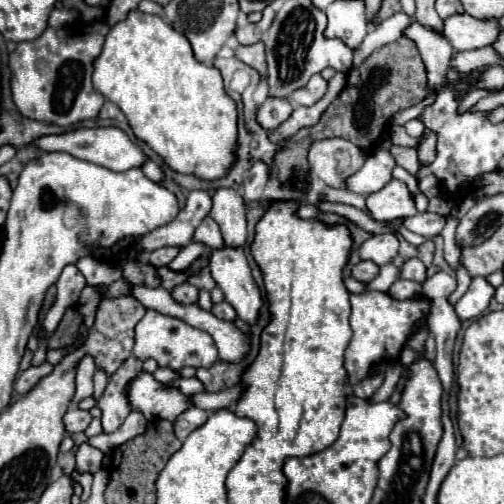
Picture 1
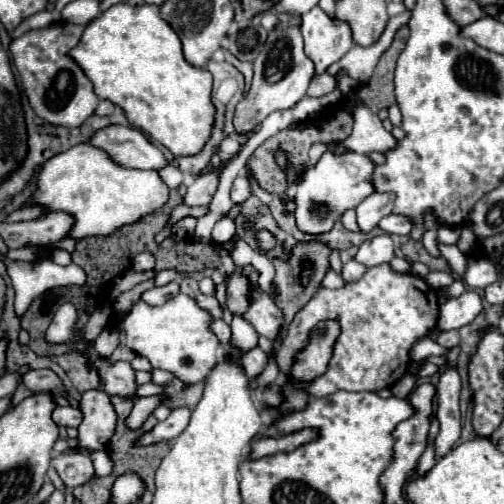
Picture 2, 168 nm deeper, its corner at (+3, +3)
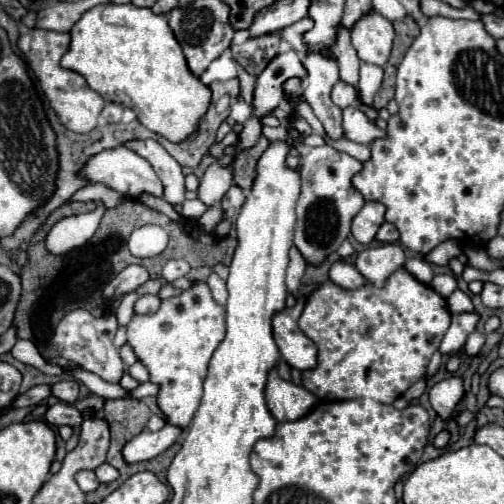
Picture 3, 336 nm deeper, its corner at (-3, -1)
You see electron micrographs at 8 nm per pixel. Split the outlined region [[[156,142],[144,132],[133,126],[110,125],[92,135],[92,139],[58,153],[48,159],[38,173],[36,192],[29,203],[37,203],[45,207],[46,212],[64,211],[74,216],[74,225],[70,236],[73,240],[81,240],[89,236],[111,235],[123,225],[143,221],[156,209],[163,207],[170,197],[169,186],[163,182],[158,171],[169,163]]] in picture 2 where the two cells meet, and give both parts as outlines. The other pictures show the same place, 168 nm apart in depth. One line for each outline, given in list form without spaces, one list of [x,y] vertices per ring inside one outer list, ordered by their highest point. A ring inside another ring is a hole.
[[[110,125],[88,141],[109,153],[113,161],[128,169],[156,170],[169,163],[156,142],[133,126]]]
[[[81,143],[48,159],[39,170],[36,192],[29,203],[45,207],[46,212],[64,211],[74,216],[70,236],[81,240],[89,236],[111,235],[123,225],[143,221],[170,197],[169,186],[156,170],[128,169],[117,164],[105,150],[92,143]]]

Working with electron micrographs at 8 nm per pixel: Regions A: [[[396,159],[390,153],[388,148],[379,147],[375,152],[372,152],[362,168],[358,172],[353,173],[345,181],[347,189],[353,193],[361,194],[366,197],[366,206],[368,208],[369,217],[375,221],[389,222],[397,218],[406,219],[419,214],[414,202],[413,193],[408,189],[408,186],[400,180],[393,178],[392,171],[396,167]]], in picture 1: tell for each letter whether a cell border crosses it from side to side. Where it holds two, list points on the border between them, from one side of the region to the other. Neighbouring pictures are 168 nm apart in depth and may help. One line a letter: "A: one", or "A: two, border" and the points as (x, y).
A: two, border (393, 178), (379, 189), (366, 197)

